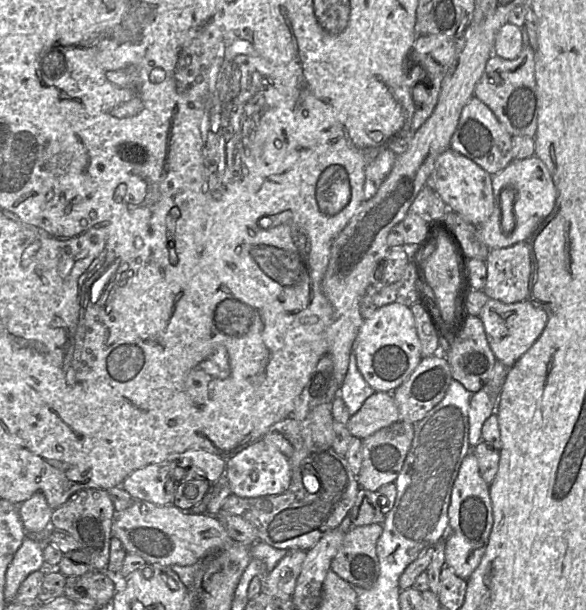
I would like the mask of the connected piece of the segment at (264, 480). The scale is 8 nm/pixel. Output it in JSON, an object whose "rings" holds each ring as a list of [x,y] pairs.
{"rings":[[[259,439],[227,459],[224,476],[233,495],[242,498],[257,498],[280,495],[286,492],[291,483],[292,468],[289,458],[277,447]]]}

